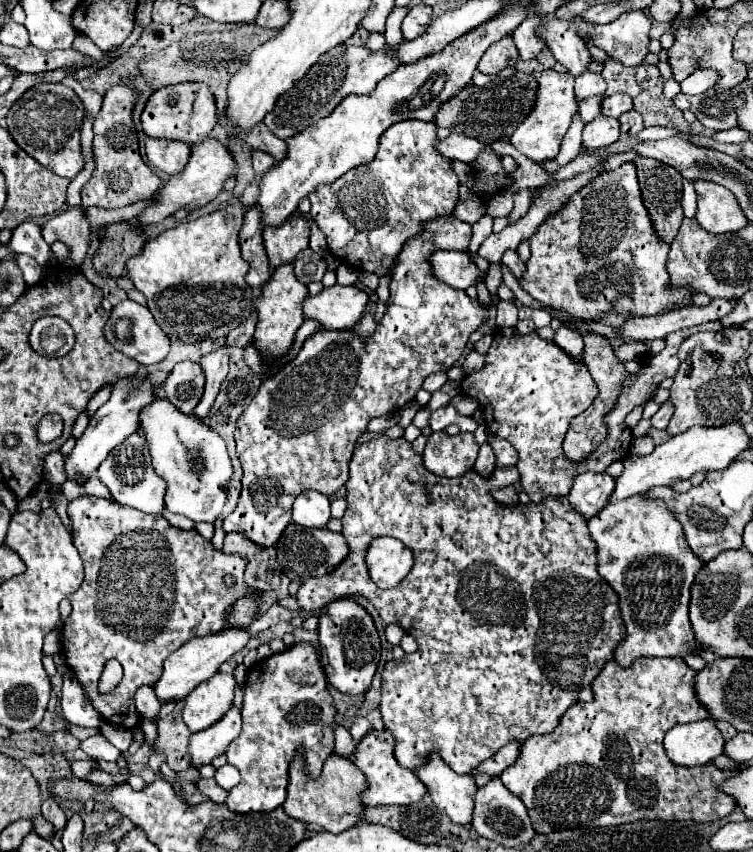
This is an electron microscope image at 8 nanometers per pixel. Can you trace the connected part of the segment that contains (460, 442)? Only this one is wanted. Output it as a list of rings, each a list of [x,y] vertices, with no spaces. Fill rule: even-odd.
[[[433,432],[427,438],[427,446],[423,450],[423,466],[437,476],[463,476],[463,472],[473,470],[477,450],[479,444],[471,432],[459,432],[457,436]]]

